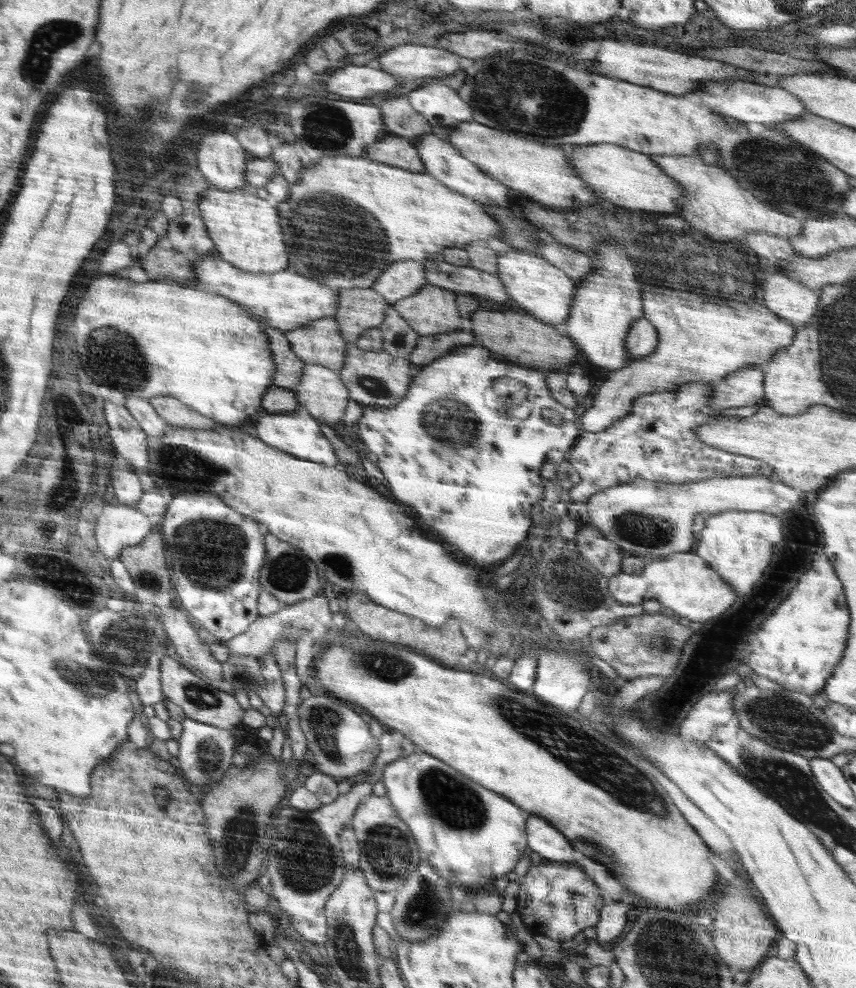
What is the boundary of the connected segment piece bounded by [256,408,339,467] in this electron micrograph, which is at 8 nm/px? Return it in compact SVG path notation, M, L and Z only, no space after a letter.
M303 408L292 410L292 412L267 412L264 416L258 418L257 424L257 438L268 446L287 452L292 456L329 467L334 467L339 463L330 439L322 432L321 423Z

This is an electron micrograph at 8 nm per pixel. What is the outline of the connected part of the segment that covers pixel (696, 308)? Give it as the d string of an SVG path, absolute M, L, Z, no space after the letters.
M648 285L641 290L642 316L648 320L658 331L658 344L650 356L642 356L628 362L624 368L609 373L609 377L599 387L598 393L593 398L590 408L583 412L583 432L598 432L612 426L618 419L624 418L632 410L635 398L644 394L674 391L680 385L704 380L714 384L715 381L726 375L742 370L746 366L765 365L778 350L790 346L797 334L797 329L783 318L776 316L761 302L756 304L738 304L737 301L716 302L682 290L670 290Z

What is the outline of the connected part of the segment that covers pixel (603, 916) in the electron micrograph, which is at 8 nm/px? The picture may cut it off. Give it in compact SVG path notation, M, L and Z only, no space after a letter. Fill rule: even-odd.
M623 899L614 904L604 905L600 912L600 920L598 920L596 927L595 939L597 943L604 948L603 950L610 951L610 946L612 942L615 942L624 932L624 927L626 926L626 902Z

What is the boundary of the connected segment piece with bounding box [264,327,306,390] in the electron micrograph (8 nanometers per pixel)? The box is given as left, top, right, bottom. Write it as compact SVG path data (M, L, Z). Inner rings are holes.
M264 327L264 333L270 341L270 353L274 359L274 378L271 384L293 390L304 374L306 363L290 349L283 331Z

